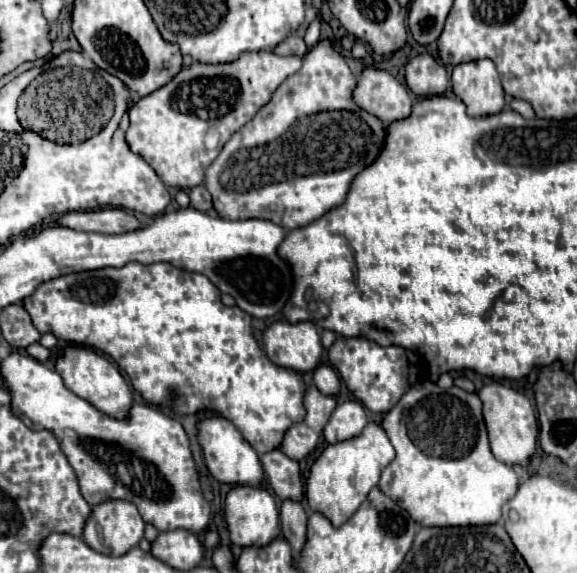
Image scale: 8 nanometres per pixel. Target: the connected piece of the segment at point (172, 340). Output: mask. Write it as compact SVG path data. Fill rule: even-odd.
M128 263L120 269L108 267L72 273L40 283L36 291L24 299L24 309L30 313L40 333L52 333L62 341L110 355L146 401L170 405L182 415L196 413L204 407L214 409L220 417L234 423L258 455L278 449L286 429L304 415L302 393L306 385L300 375L270 363L252 337L252 317L248 315L246 331L246 313L240 307L224 307L220 291L214 289L204 275L186 273L170 263ZM170 389L176 391L176 397L168 395Z

